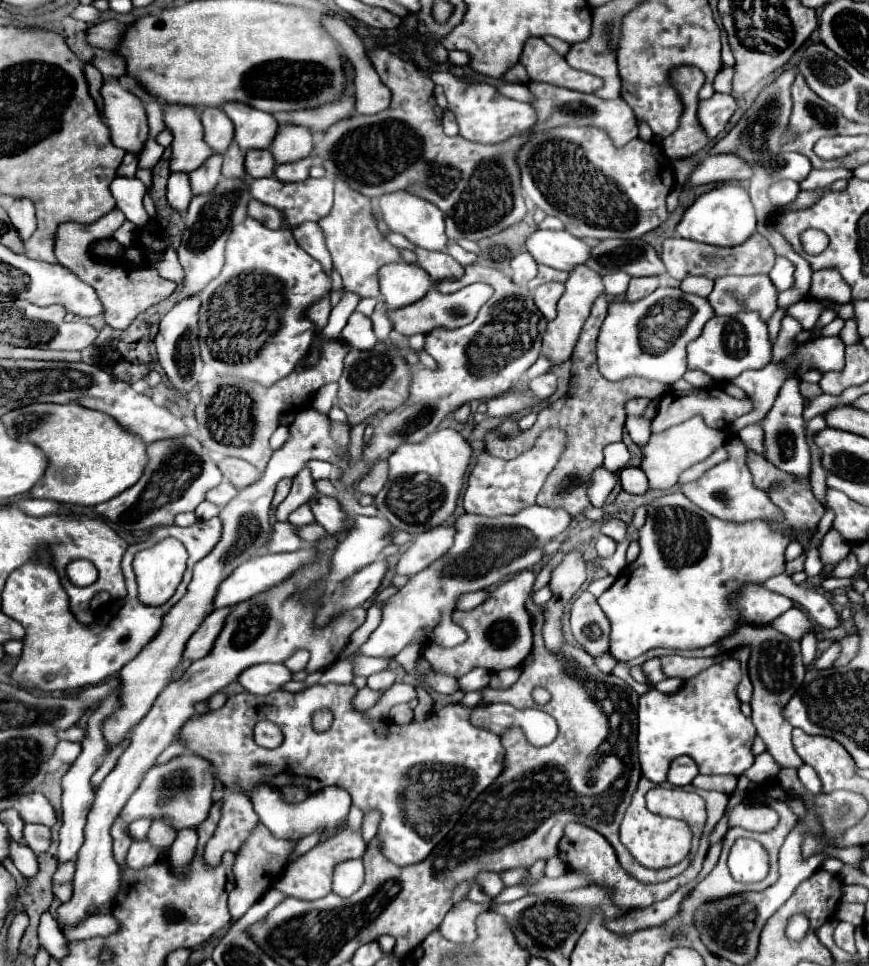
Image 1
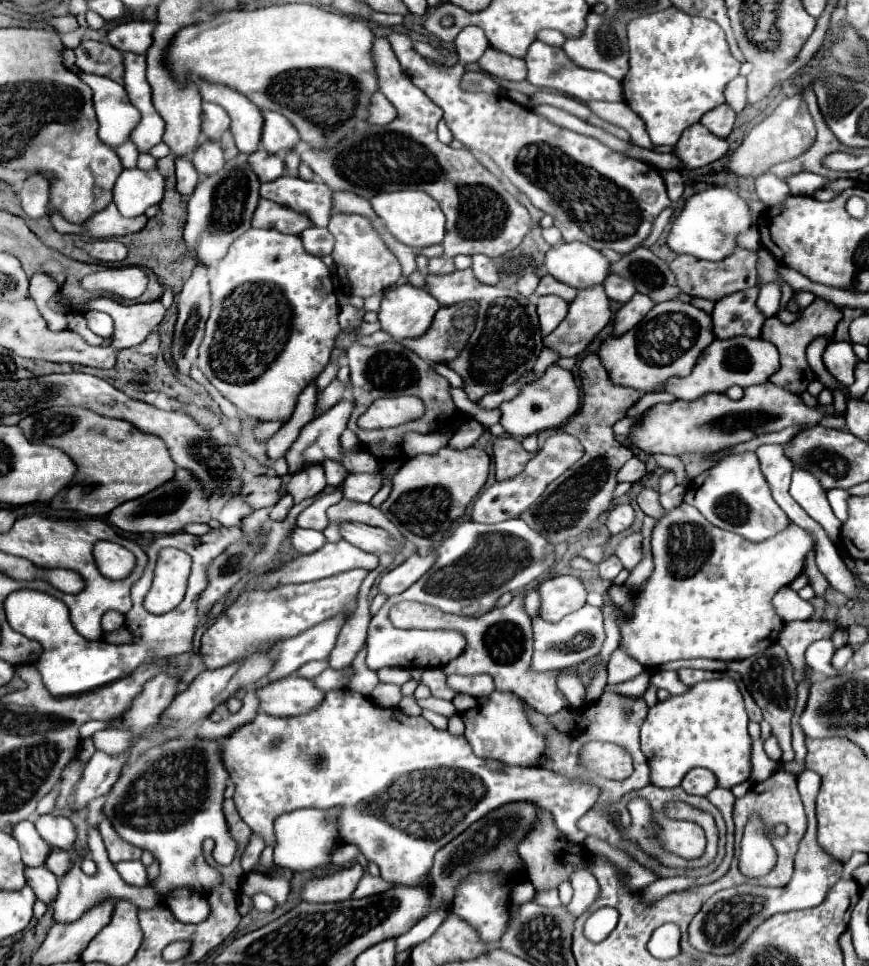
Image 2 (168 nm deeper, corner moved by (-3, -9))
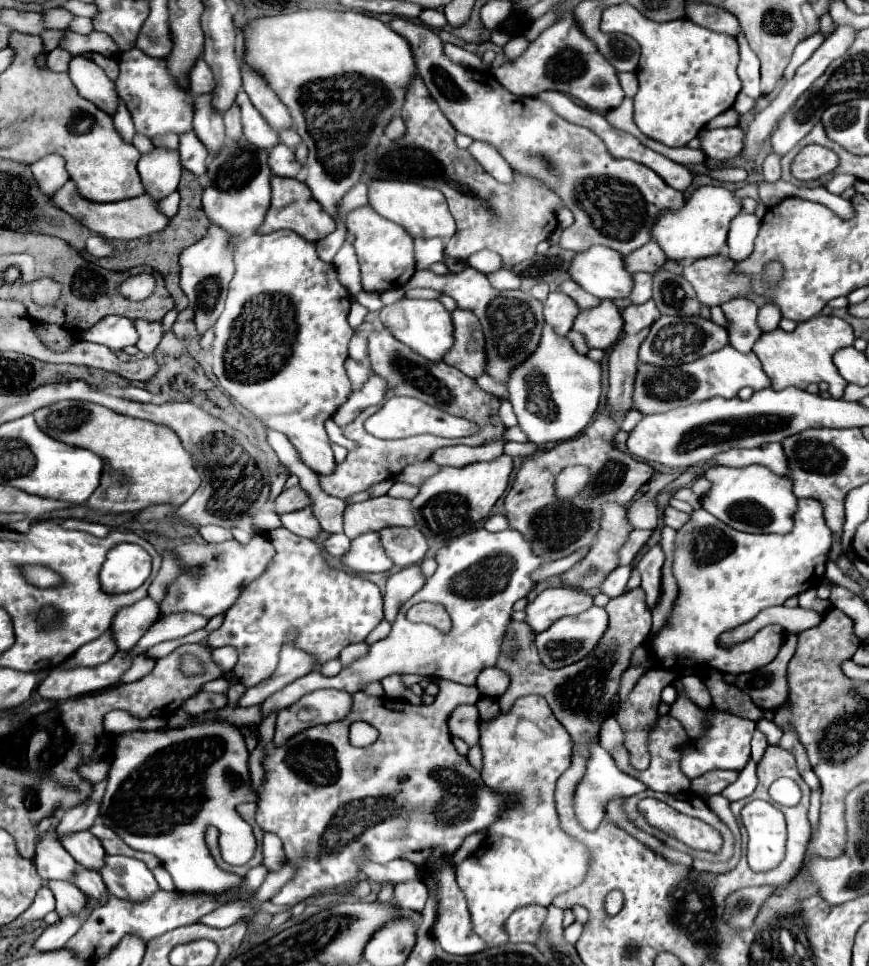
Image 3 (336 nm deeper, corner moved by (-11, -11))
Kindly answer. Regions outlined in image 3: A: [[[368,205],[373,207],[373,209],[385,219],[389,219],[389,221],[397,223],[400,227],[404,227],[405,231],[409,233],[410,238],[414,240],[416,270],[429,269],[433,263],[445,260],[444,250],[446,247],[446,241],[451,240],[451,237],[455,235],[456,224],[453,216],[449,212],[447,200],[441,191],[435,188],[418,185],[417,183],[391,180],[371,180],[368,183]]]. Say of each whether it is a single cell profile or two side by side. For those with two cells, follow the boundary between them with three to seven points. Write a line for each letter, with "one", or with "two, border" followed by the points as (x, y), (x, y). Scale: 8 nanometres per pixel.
A: two, border (414, 240), (417, 237), (430, 238), (439, 236), (445, 241)

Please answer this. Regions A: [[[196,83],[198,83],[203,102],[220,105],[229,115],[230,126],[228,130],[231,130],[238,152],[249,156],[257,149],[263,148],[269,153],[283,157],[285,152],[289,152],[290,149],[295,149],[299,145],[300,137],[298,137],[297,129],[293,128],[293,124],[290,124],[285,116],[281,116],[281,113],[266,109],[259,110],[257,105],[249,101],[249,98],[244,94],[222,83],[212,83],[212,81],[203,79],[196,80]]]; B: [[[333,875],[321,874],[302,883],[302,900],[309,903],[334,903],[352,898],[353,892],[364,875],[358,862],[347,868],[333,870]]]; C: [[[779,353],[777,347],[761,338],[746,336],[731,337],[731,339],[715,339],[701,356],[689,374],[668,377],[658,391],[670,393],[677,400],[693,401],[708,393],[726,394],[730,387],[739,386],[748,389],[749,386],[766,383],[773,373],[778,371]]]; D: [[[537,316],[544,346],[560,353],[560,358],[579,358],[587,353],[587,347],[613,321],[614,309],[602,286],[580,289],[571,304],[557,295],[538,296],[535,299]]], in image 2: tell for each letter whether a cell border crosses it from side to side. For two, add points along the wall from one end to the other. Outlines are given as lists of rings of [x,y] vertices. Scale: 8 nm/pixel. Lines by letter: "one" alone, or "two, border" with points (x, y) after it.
A: two, border (261, 110), (261, 129), (260, 147)
B: one
C: one
D: two, border (569, 304), (565, 316), (544, 337)

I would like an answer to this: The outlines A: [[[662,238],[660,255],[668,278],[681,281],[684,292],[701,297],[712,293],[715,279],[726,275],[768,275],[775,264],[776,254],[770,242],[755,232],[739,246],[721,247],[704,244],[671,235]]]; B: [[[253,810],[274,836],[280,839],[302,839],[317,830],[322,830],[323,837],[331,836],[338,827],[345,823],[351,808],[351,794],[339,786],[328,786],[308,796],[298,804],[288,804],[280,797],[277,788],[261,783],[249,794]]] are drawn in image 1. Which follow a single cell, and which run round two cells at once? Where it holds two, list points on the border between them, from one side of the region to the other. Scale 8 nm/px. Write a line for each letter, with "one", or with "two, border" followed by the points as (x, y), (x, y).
A: two, border (680, 280), (689, 275), (699, 275), (708, 277), (713, 281)
B: one

